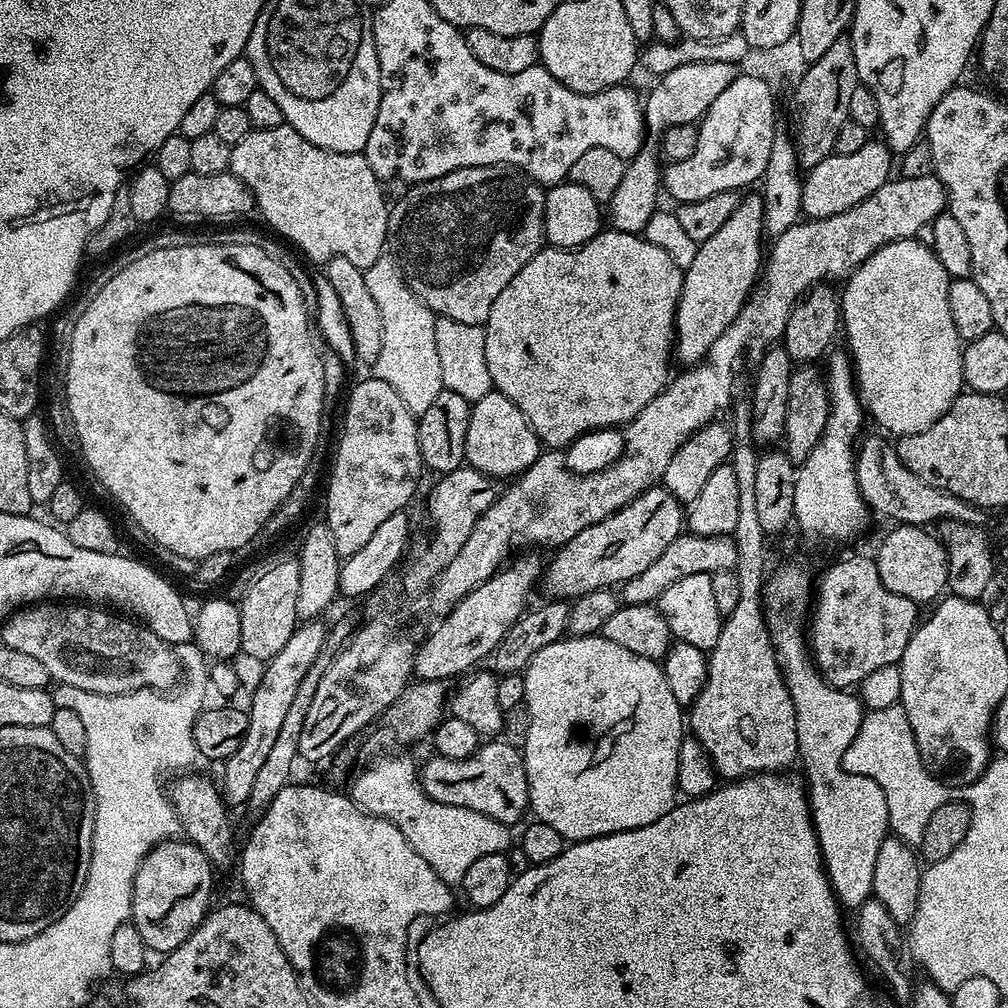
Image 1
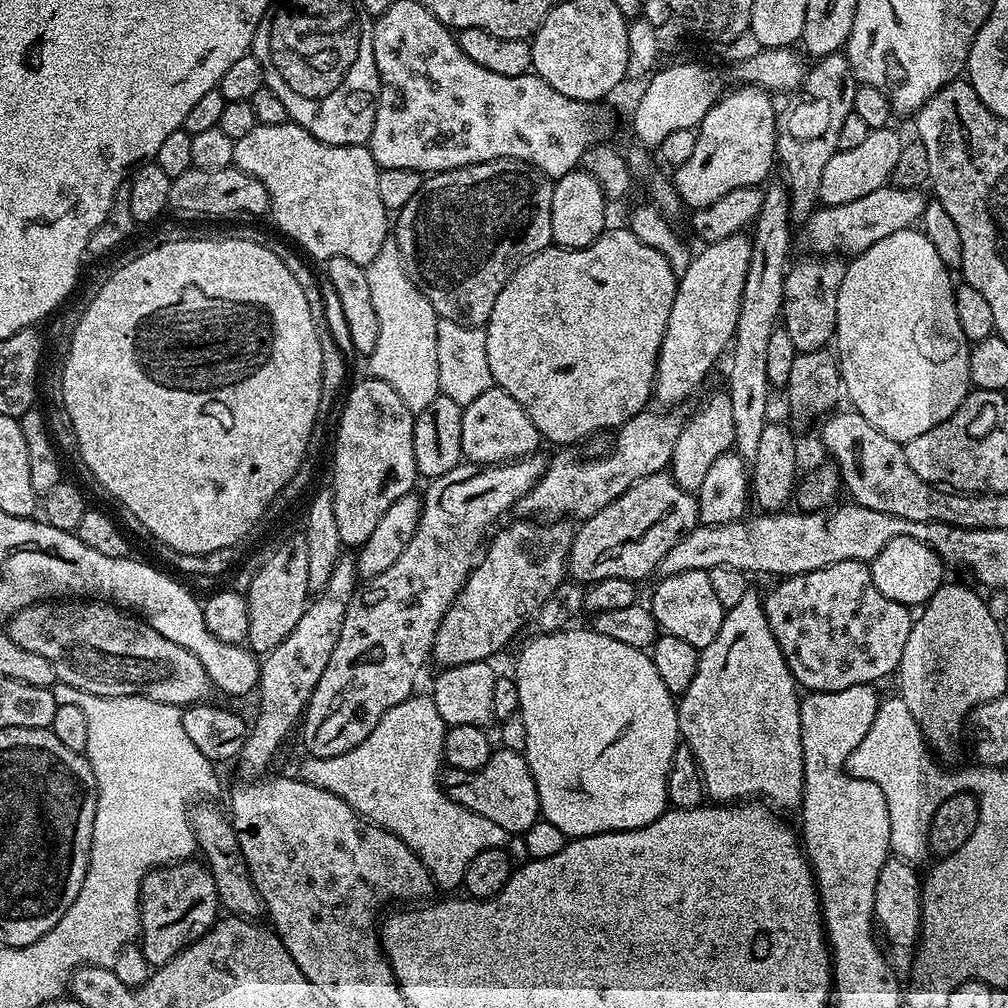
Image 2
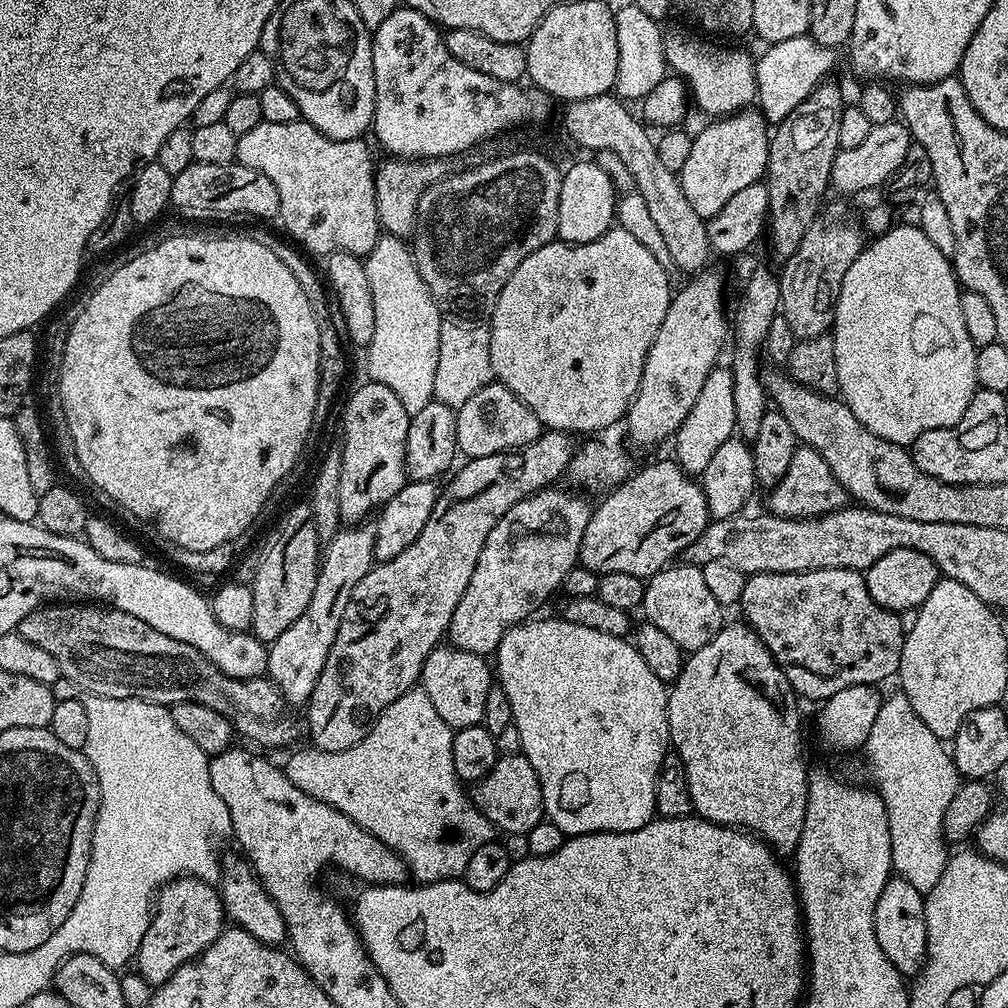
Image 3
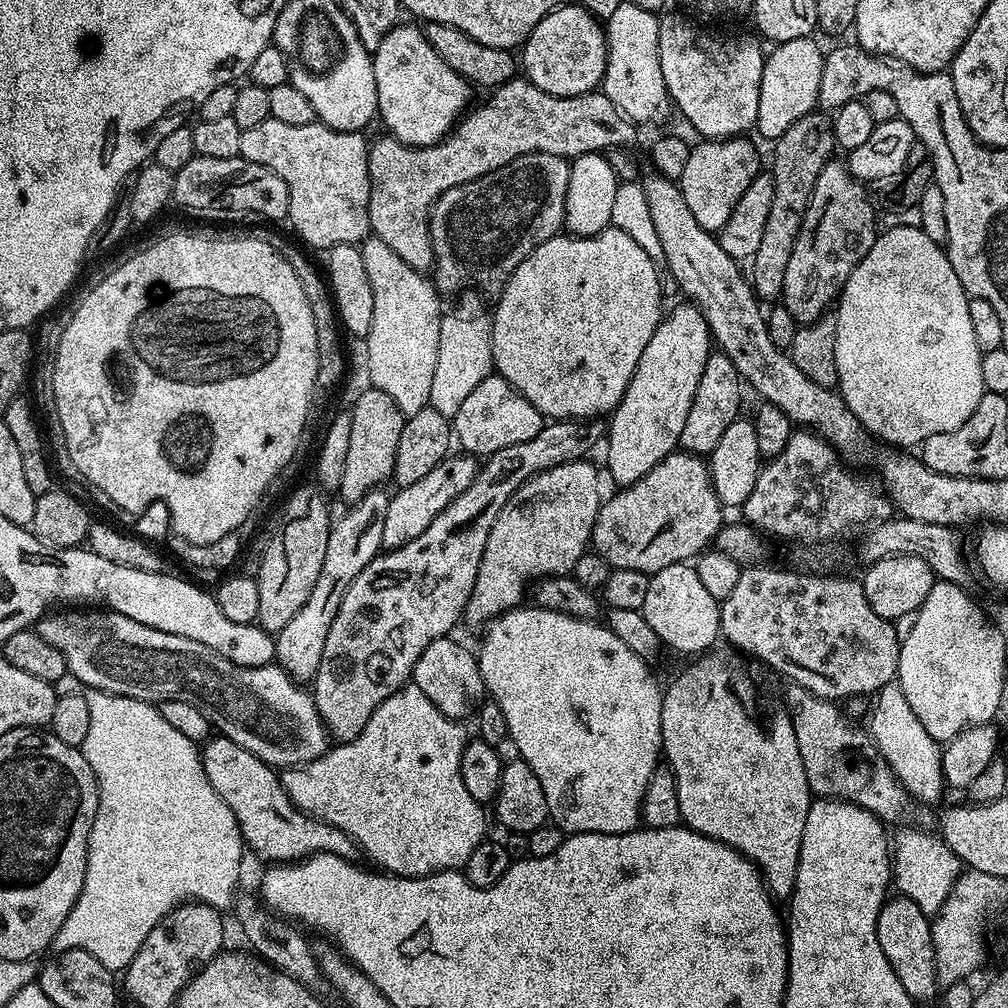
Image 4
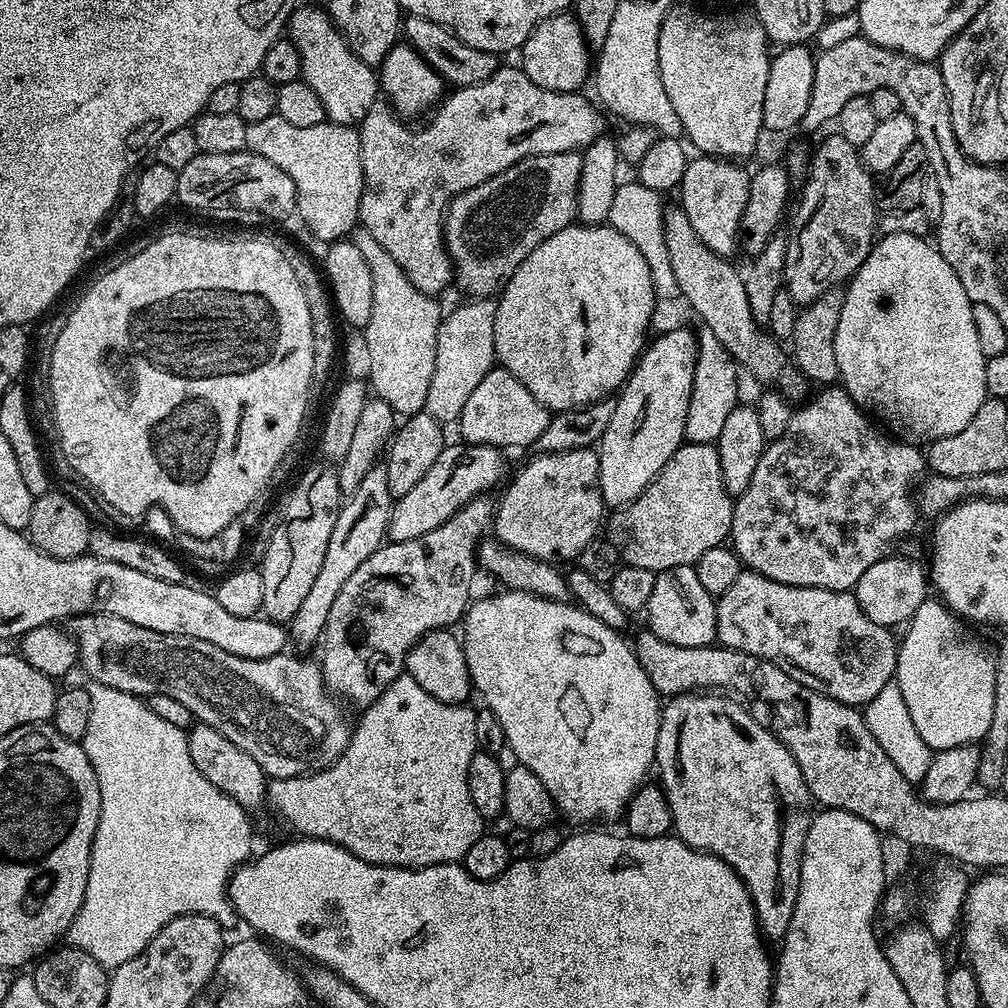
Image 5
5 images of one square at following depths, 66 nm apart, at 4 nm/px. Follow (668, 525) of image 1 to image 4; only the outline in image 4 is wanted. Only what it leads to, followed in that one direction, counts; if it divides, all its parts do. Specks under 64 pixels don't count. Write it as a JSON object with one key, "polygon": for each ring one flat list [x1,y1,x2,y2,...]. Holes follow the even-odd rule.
{"polygon":[[677,450,671,452,654,470,650,470,638,482,621,487,612,497,605,499,600,513,594,522,591,547,612,568,642,570,654,573,666,566,683,564,700,555,715,541,725,523,725,509,718,494,714,494,712,479,708,473,705,457,695,456,692,452]]}

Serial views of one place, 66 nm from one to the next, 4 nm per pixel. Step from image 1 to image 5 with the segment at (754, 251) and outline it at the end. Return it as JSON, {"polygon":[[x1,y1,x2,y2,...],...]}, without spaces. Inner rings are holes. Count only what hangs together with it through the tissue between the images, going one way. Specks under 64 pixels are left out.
{"polygon":[[672,328,664,332,656,341,649,343,641,352,623,388,615,397,614,414,610,426,602,434,598,445,600,454,600,489,605,505,619,510,634,502,656,479,656,475,670,462,680,445,685,443,686,410,690,410,690,390,694,386,694,366,696,365,696,332,688,328]]}

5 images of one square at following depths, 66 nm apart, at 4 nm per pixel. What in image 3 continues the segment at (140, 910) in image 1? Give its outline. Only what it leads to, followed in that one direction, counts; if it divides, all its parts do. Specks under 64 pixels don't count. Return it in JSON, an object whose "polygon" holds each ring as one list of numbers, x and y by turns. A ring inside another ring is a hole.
{"polygon":[[178,876,169,880,155,893,152,921,136,952,135,971,150,985,165,984,182,965,201,956,225,927,224,903,209,881,199,880,197,876]]}

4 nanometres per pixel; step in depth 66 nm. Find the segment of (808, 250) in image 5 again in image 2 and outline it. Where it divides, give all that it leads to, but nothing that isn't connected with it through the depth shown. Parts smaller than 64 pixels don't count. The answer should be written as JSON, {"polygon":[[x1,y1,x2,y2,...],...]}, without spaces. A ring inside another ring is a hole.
{"polygon":[[812,254,807,258,809,260,800,260,797,264,795,261,784,277,782,326,786,334,790,334,797,352,813,352,833,343,838,318,838,289,842,286,846,267,843,259,832,254]]}

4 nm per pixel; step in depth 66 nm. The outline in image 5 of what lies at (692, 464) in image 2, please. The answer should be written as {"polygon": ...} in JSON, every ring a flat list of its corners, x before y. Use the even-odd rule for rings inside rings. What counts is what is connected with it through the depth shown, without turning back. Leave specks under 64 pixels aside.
{"polygon":[[701,327,696,332,694,386,690,390,690,410,686,410,684,438,687,443,715,444,718,434,722,434,722,425,730,415,730,410,734,410,741,399,739,375,736,359,726,350,726,346,714,338,711,330]]}

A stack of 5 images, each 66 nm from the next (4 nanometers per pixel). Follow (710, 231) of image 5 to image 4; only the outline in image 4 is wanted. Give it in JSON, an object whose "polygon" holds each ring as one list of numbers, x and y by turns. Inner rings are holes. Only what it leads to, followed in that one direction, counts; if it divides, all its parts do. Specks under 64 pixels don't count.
{"polygon":[[748,138,705,139,703,143,701,148,693,147,689,151,686,170,682,170,678,183,682,190,682,198,686,198,686,206,690,206,698,226,702,226,702,230,716,234,722,226,726,226,726,218,730,218,730,214,734,214,738,206,738,198,746,194,746,186,750,186,750,182,754,182,754,178,761,171,760,156]]}

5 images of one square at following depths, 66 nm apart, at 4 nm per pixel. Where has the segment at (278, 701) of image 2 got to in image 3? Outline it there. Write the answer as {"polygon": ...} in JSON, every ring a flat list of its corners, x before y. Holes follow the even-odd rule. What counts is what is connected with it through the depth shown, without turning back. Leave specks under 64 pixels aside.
{"polygon":[[372,522,341,527,336,537,327,541,323,549,320,573,314,582,314,594,310,594,306,610,302,610,302,615,273,644,267,645,266,676,284,697,285,705,307,705,314,686,318,686,322,666,326,666,326,658,330,654,330,646,334,646,334,638,338,638,338,626,342,626,342,614,346,614,350,594,354,594,354,586,358,586,358,582,362,582,362,578,366,578,374,566,375,537,376,525]]}

